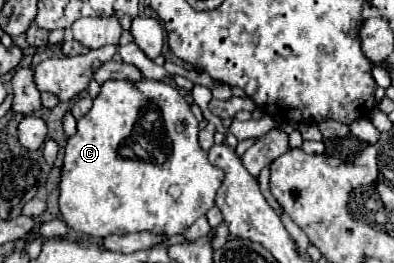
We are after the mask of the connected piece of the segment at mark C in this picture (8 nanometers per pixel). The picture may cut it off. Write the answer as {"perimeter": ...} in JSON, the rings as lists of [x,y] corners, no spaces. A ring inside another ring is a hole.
{"perimeter":[[[105,81],[93,107],[77,121],[77,133],[67,137],[61,167],[59,211],[63,221],[85,235],[105,239],[109,235],[127,235],[153,231],[177,235],[193,225],[215,205],[215,193],[225,179],[225,171],[209,163],[207,151],[199,147],[199,121],[177,87],[165,81]],[[169,187],[179,187],[179,199],[171,199]]]}

